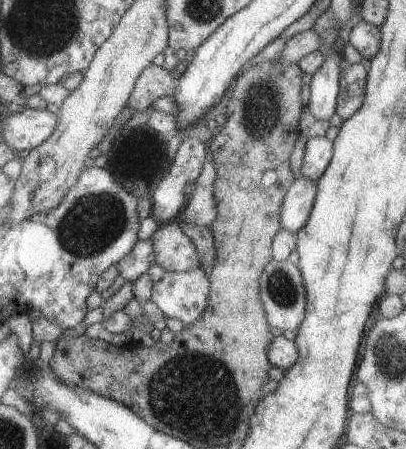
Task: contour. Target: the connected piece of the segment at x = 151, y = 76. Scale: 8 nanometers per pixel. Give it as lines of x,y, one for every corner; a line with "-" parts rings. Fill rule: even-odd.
148,64
136,77
126,108
131,113
146,110
153,100
173,95
175,81
164,68

